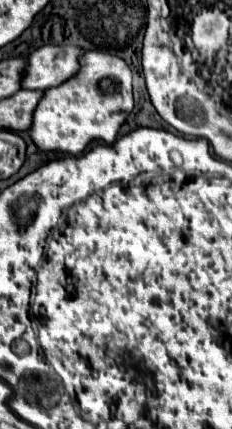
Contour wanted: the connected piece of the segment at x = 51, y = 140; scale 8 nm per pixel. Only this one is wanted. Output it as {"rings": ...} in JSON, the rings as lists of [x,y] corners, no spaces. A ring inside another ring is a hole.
{"rings":[[[89,50],[79,58],[79,66],[81,68],[73,78],[61,86],[45,90],[33,112],[29,136],[39,152],[65,152],[79,156],[93,140],[113,144],[119,128],[125,124],[129,112],[134,108],[131,90],[133,74],[125,60],[113,54]]]}

